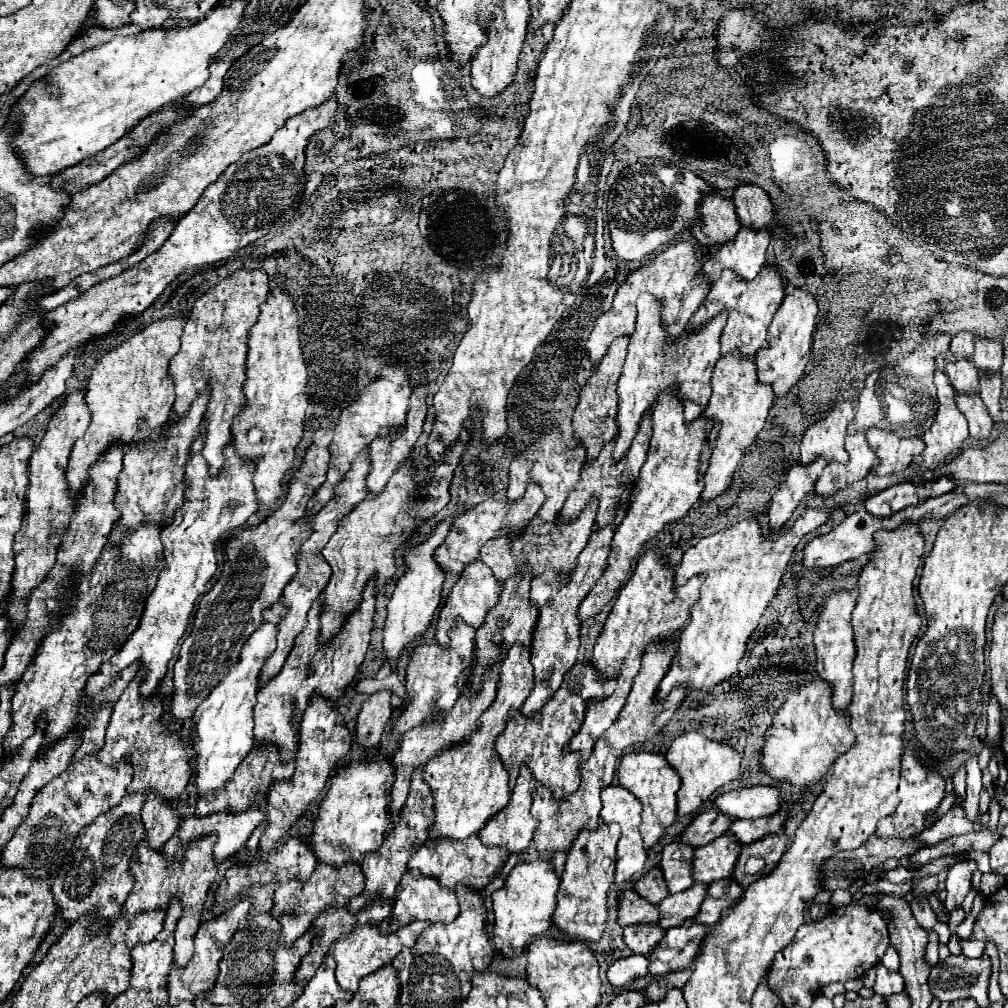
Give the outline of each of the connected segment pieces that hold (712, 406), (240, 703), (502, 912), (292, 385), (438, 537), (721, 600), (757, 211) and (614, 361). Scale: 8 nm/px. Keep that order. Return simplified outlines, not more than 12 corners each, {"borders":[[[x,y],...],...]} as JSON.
{"borders":[[[721,356],[701,500],[729,488],[775,400],[755,358]],[[277,602],[239,662],[199,704],[199,794],[221,788],[253,750],[261,666],[275,650]],[[517,864],[493,898],[495,948],[517,958],[551,928],[561,878]],[[275,288],[249,330],[239,454],[259,510],[303,436],[307,368],[293,298]],[[451,530],[405,550],[407,572],[387,604],[383,648],[391,670],[403,648],[423,636],[445,570],[435,550]],[[809,508],[765,538],[757,518],[689,548],[675,586],[705,572],[659,686],[709,690],[737,666]],[[739,184],[733,202],[743,226],[775,226],[765,190]],[[615,338],[581,390],[573,428],[587,460],[617,434],[617,380],[629,338]]]}

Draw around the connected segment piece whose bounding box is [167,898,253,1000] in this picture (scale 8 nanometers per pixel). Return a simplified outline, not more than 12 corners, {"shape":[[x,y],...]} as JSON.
{"shape":[[253,898],[201,924],[187,966],[173,964],[169,996],[195,1000],[215,984],[223,950]]}

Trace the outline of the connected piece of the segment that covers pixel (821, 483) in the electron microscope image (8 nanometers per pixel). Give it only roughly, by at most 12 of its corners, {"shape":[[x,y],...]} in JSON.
{"shape":[[863,430],[847,436],[849,462],[829,462],[815,484],[825,500],[874,467]]}

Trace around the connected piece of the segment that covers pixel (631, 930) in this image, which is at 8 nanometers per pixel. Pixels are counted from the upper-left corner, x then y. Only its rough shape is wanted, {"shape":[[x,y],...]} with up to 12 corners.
{"shape":[[637,924],[623,930],[633,954],[651,954],[665,930],[657,924]]}

